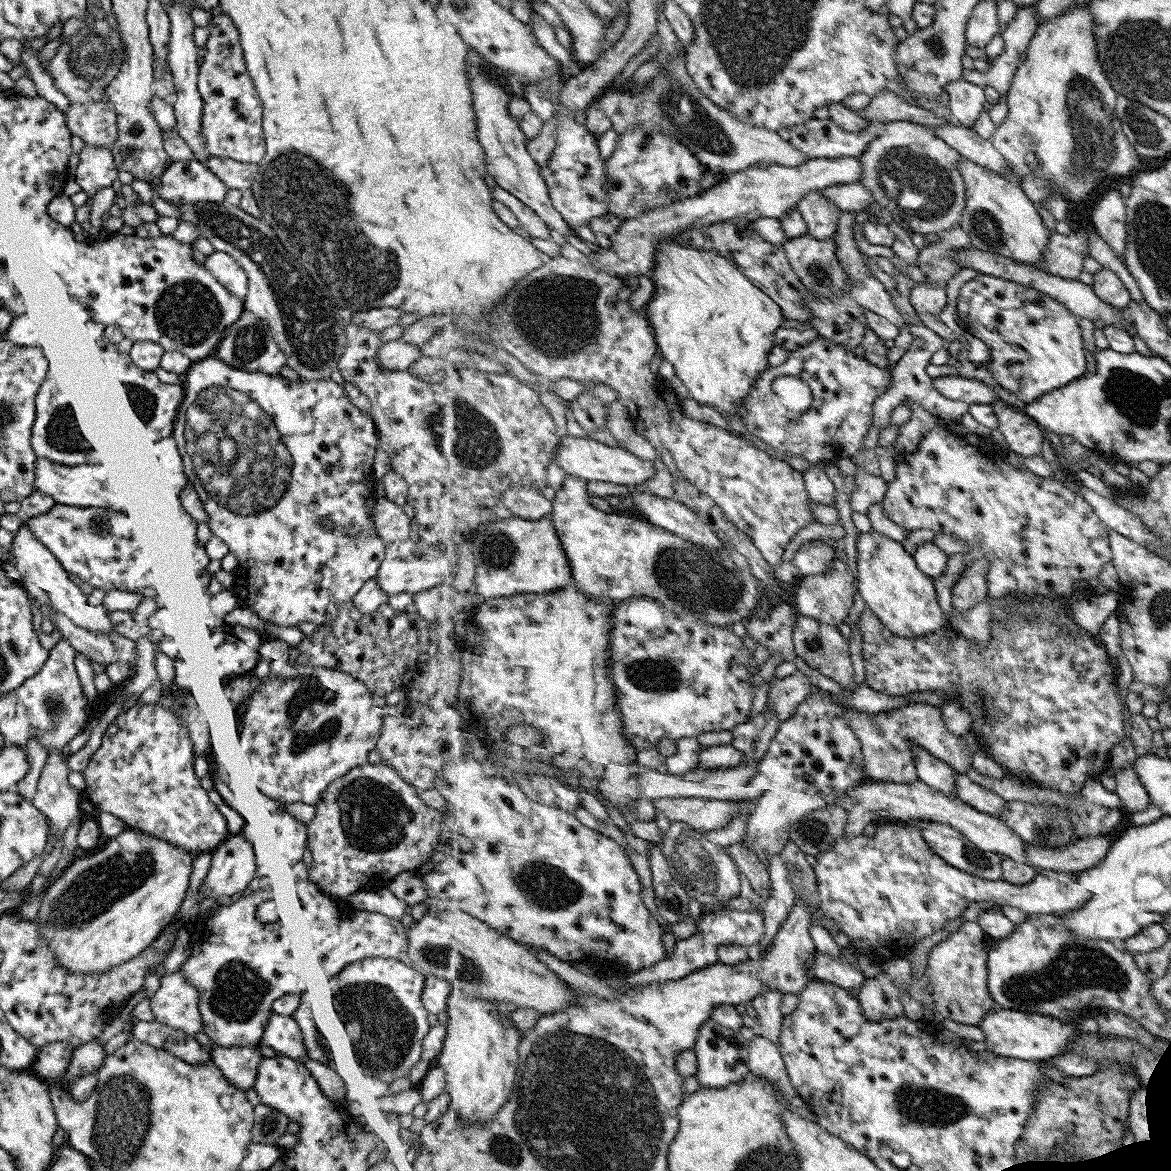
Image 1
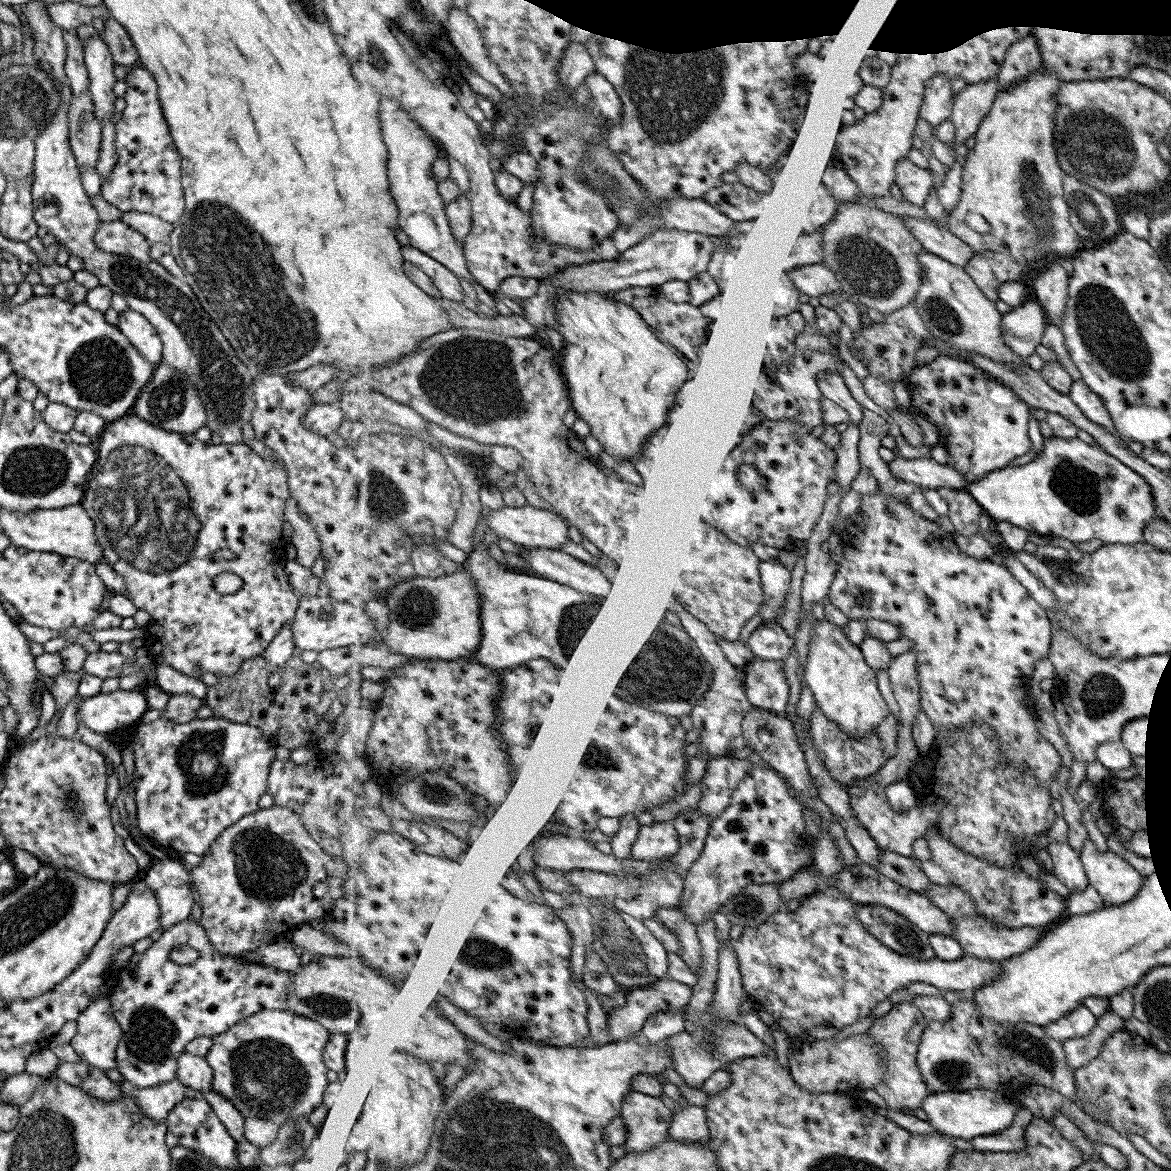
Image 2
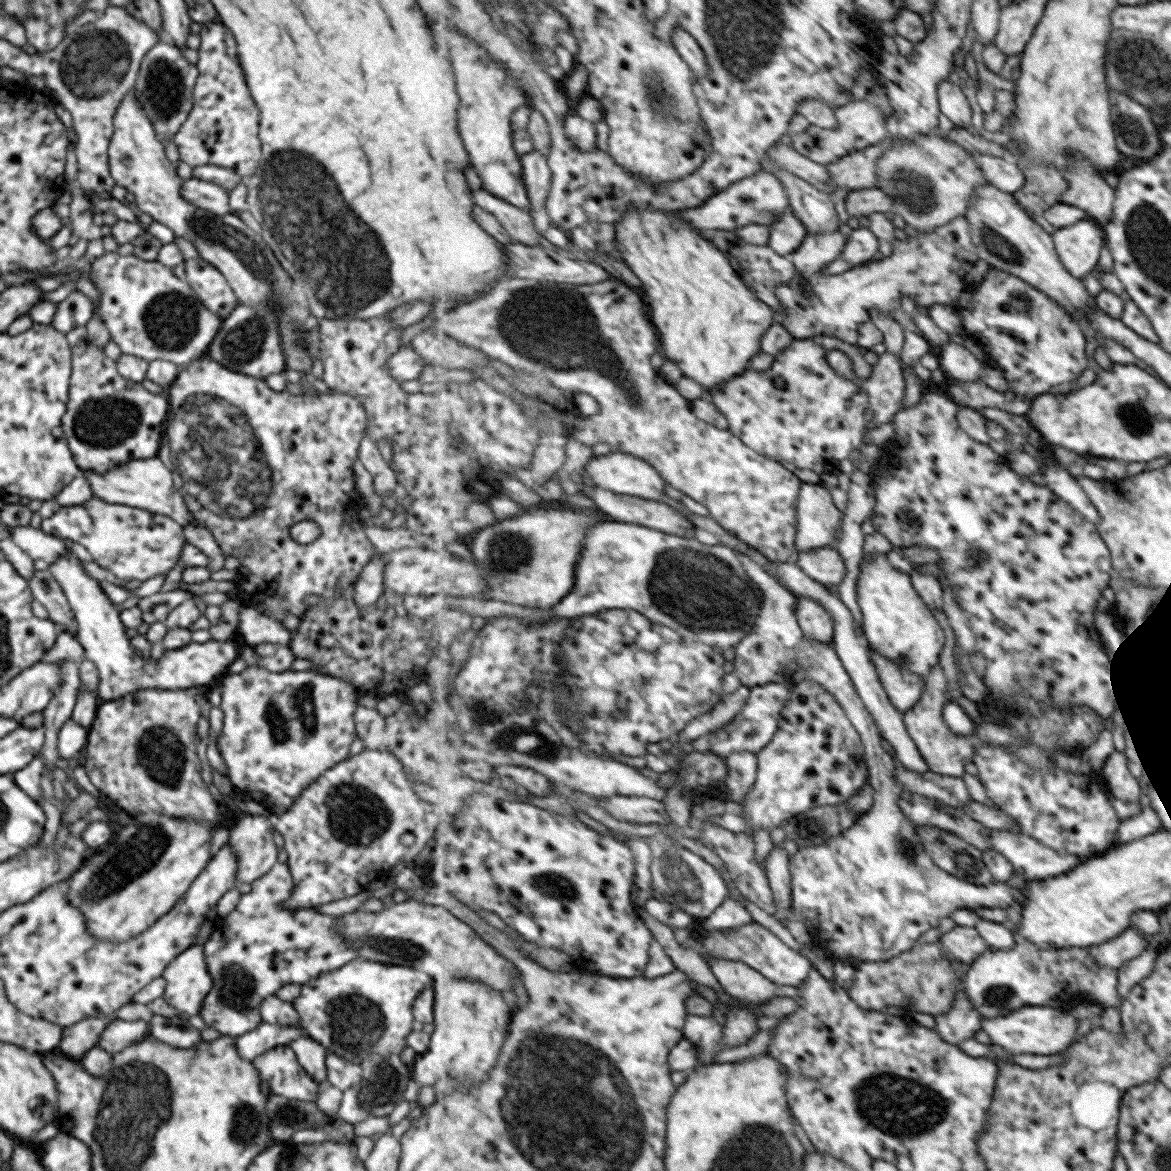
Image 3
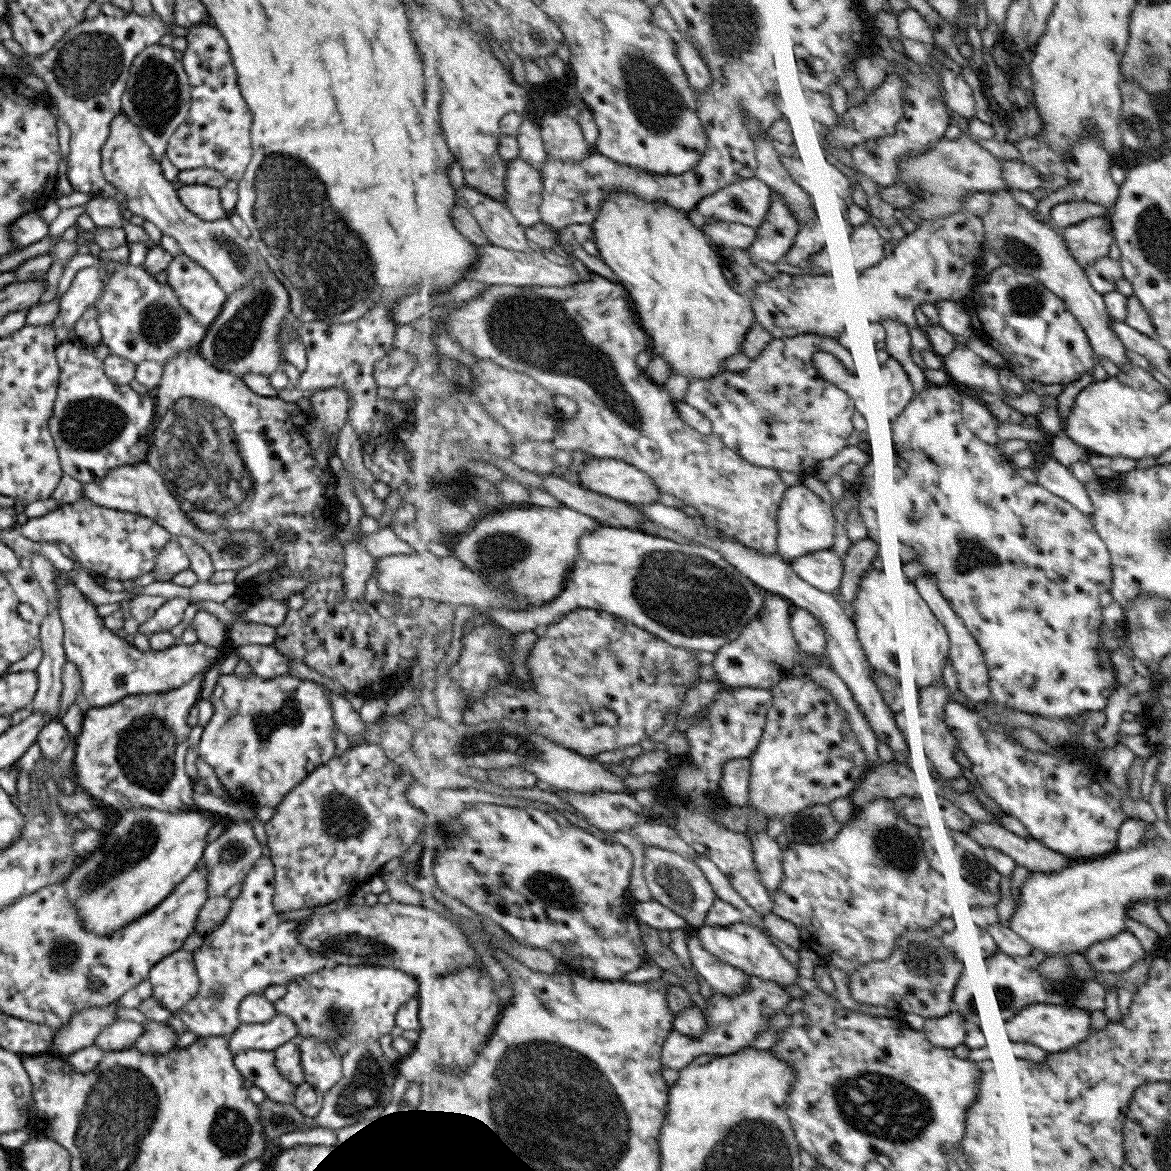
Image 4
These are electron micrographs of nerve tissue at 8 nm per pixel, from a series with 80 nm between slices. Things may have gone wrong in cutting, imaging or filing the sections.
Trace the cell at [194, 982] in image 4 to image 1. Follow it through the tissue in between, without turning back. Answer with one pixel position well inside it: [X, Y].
[175, 1003]

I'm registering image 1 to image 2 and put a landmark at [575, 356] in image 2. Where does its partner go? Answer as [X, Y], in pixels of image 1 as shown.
[662, 294]

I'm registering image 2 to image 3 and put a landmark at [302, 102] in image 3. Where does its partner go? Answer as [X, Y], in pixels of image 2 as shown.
[223, 150]

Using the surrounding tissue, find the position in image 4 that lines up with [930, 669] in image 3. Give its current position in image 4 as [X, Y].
[934, 668]

